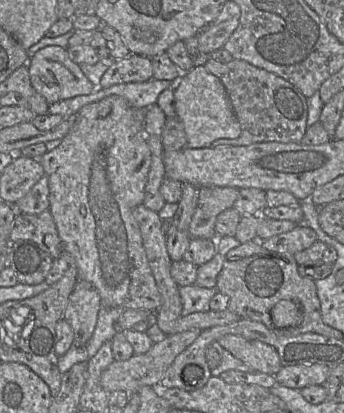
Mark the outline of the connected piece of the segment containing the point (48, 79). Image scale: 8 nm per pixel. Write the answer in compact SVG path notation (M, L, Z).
M47 46L26 62L34 89L50 105L95 91L95 86L73 62L66 48Z

